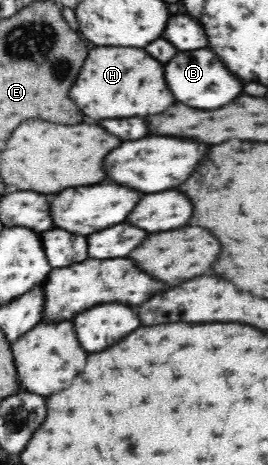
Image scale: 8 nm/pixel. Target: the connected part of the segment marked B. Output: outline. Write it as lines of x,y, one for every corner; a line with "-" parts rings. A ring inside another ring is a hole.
190,50
190,52
178,52
174,60
166,64
166,82
176,100
184,102
192,108
212,110
222,108
234,98
242,94
242,80
238,80
228,68
222,64
222,60
212,50

